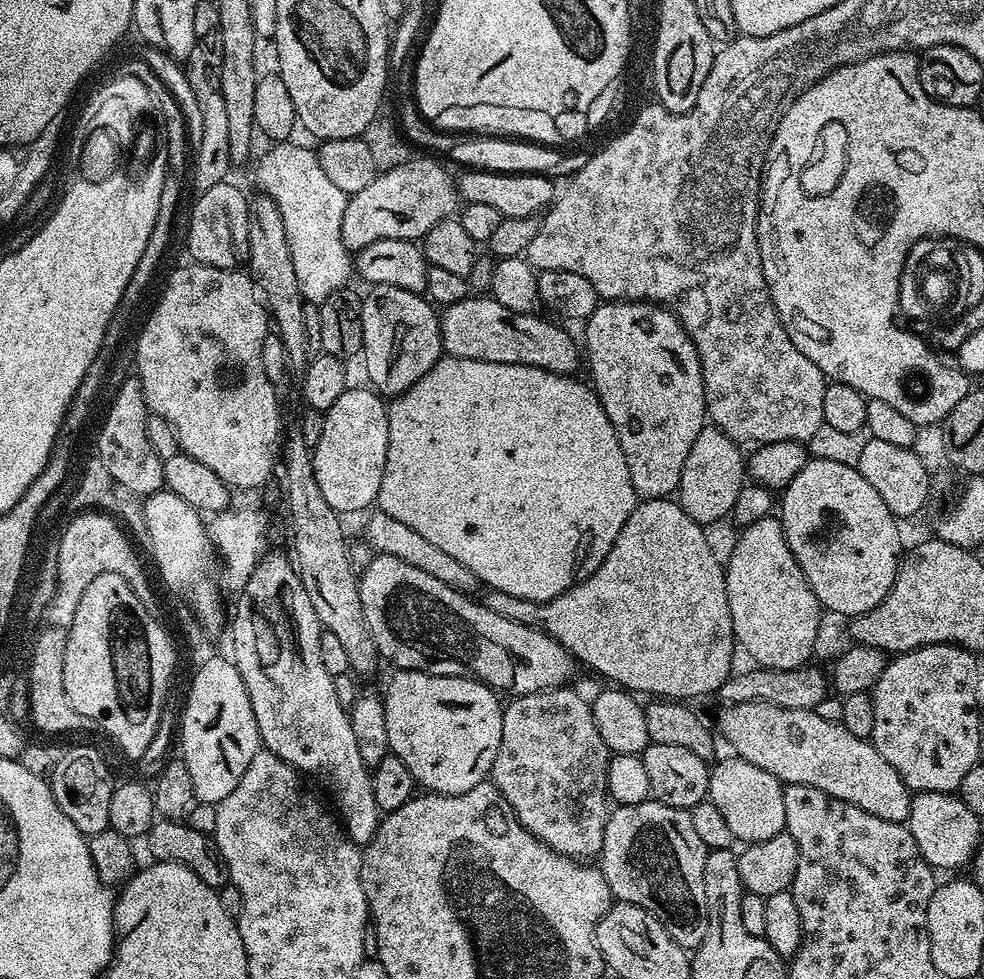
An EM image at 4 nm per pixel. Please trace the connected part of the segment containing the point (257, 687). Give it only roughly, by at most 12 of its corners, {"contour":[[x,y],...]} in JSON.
{"contour":[[289,557],[235,597],[230,656],[261,745],[382,819],[322,629]]}

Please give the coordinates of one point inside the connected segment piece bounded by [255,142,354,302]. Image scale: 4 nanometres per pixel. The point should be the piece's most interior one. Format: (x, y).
(311, 207)

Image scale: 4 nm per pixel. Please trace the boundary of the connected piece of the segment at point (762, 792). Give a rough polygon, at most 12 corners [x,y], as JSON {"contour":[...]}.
{"contour":[[739,758],[711,769],[708,799],[745,845],[785,831],[785,785]]}

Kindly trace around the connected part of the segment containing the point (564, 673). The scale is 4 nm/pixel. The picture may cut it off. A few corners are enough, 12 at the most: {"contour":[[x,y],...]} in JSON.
{"contour":[[383,554],[359,577],[387,663],[509,697],[563,688],[574,657]]}

